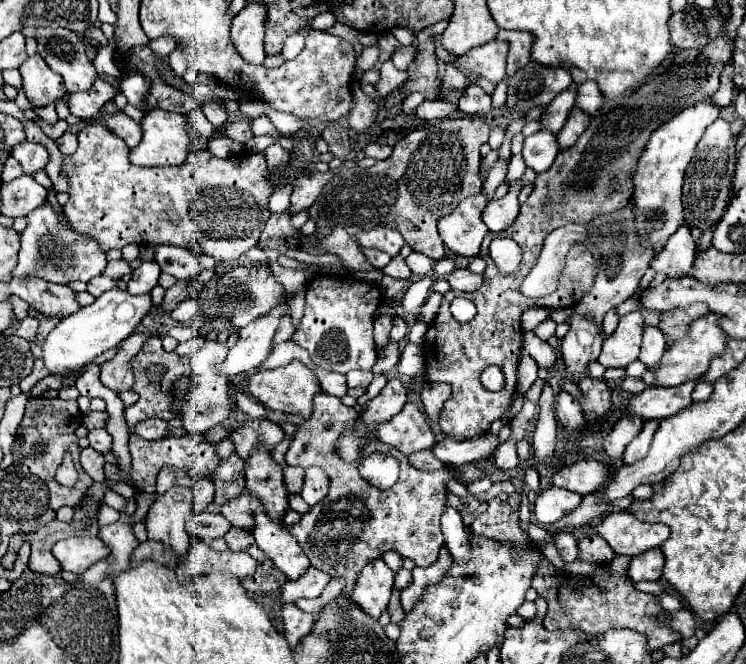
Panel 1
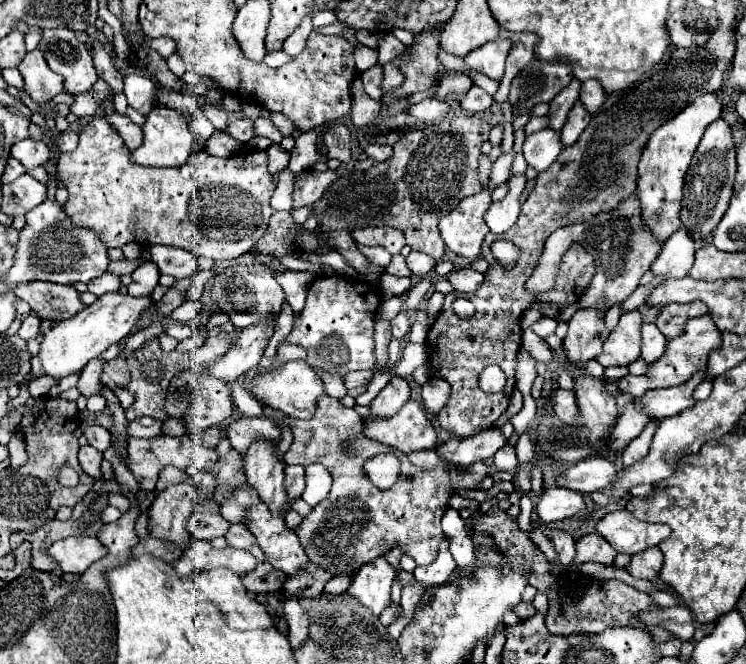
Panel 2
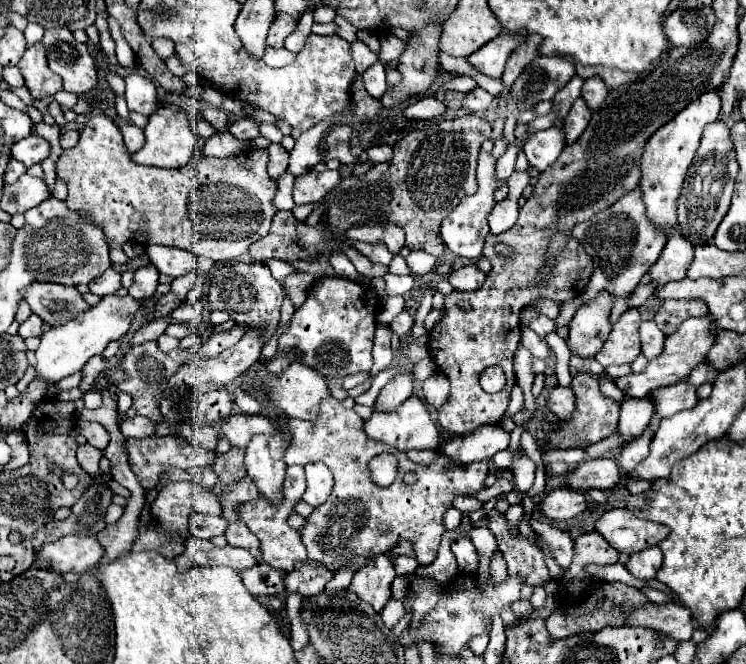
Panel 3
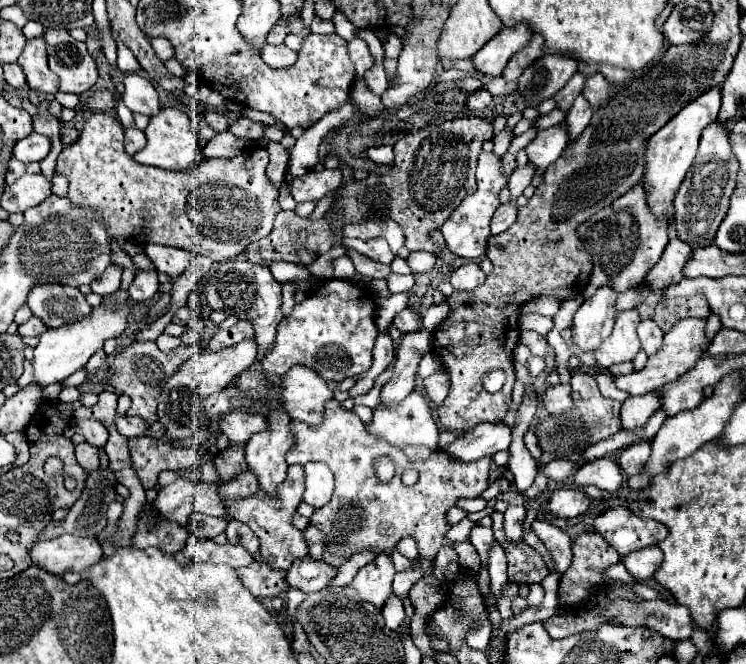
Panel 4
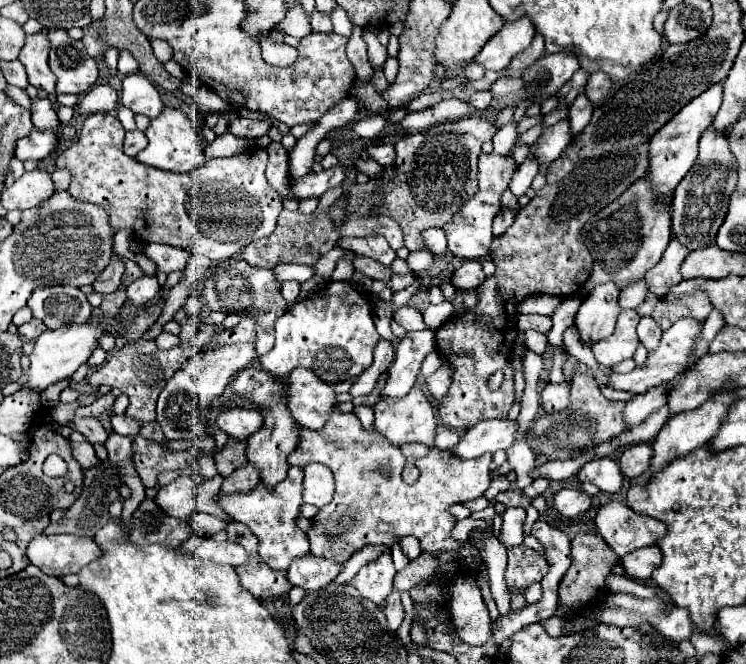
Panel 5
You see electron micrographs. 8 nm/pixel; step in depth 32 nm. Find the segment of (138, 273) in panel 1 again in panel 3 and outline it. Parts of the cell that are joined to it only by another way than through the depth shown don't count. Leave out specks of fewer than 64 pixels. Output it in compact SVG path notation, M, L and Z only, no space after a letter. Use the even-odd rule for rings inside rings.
M150 264L150 266L138 268L138 270L134 272L134 282L132 282L132 286L128 288L128 292L130 292L130 296L132 296L134 300L148 300L148 298L154 296L156 286L158 286L158 272L156 272L156 268Z

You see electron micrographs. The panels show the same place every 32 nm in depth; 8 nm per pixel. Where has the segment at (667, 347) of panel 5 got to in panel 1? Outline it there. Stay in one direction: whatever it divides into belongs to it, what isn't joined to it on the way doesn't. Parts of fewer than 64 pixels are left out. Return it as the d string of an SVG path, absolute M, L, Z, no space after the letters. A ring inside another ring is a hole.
M706 314L704 318L698 318L690 324L690 332L688 336L676 340L670 344L668 352L662 356L662 360L652 368L652 372L656 374L656 384L654 386L678 386L684 384L692 378L700 378L700 374L704 374L708 370L710 358L714 354L720 354L724 350L724 338L726 334L720 330L718 326L718 318L716 314ZM626 376L624 380L622 380L622 384L620 384L620 388L624 390L624 392L628 392L628 394L632 394L632 396L636 396L636 394L640 394L640 392L644 392L646 388L648 388L648 384L642 380L642 378L632 378L632 376Z

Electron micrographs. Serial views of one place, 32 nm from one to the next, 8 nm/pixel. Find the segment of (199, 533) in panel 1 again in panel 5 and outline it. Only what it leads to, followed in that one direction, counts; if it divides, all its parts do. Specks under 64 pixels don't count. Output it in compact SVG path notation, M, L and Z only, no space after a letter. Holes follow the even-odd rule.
M194 512L190 518L190 524L192 524L194 532L200 536L212 536L212 534L224 530L224 522L218 516L204 514L204 512Z

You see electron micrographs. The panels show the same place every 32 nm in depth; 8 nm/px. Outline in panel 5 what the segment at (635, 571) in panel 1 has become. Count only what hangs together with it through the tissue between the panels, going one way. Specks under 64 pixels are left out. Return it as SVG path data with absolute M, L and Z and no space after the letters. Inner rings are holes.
M658 546L638 548L620 560L626 574L634 580L648 580L652 570L658 568L662 562L662 552Z

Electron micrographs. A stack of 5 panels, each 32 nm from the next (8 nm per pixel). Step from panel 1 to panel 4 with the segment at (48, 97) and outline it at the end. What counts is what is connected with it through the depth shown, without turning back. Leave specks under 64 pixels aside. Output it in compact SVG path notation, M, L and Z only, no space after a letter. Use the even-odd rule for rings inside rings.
M44 36L26 42L24 52L18 58L18 64L24 68L30 88L46 94L58 92L58 76L48 68L48 52L46 52Z

